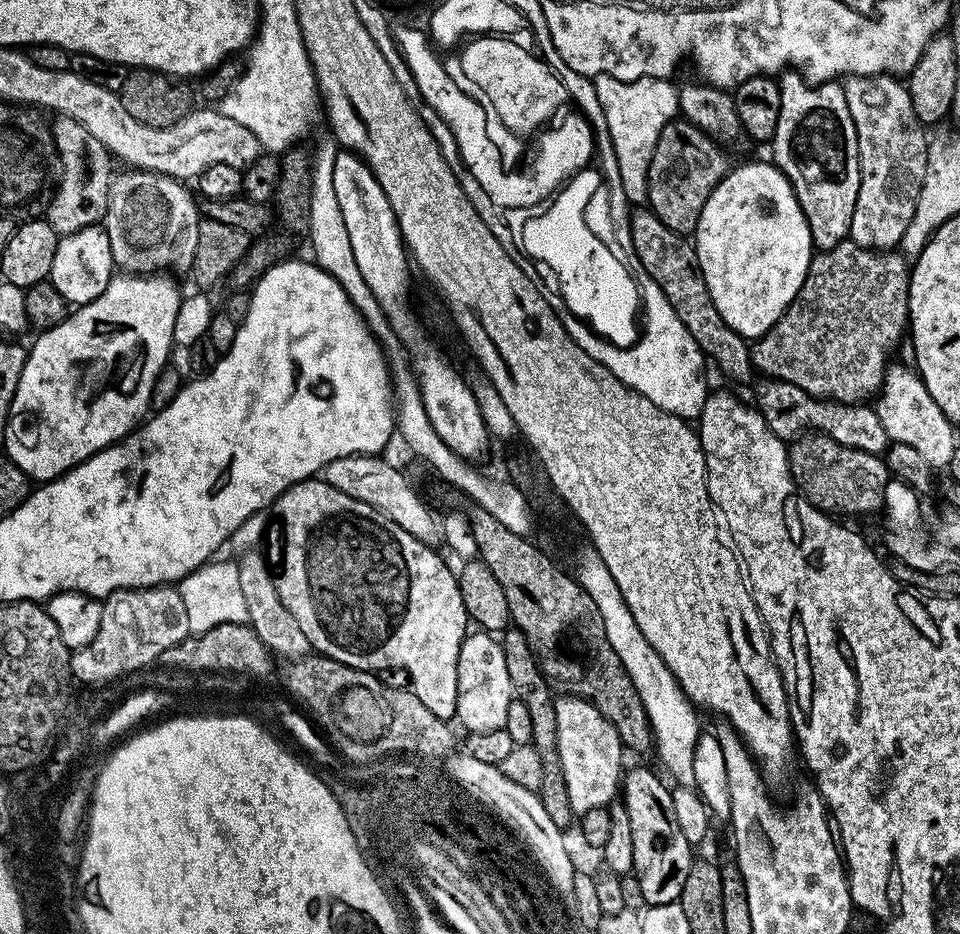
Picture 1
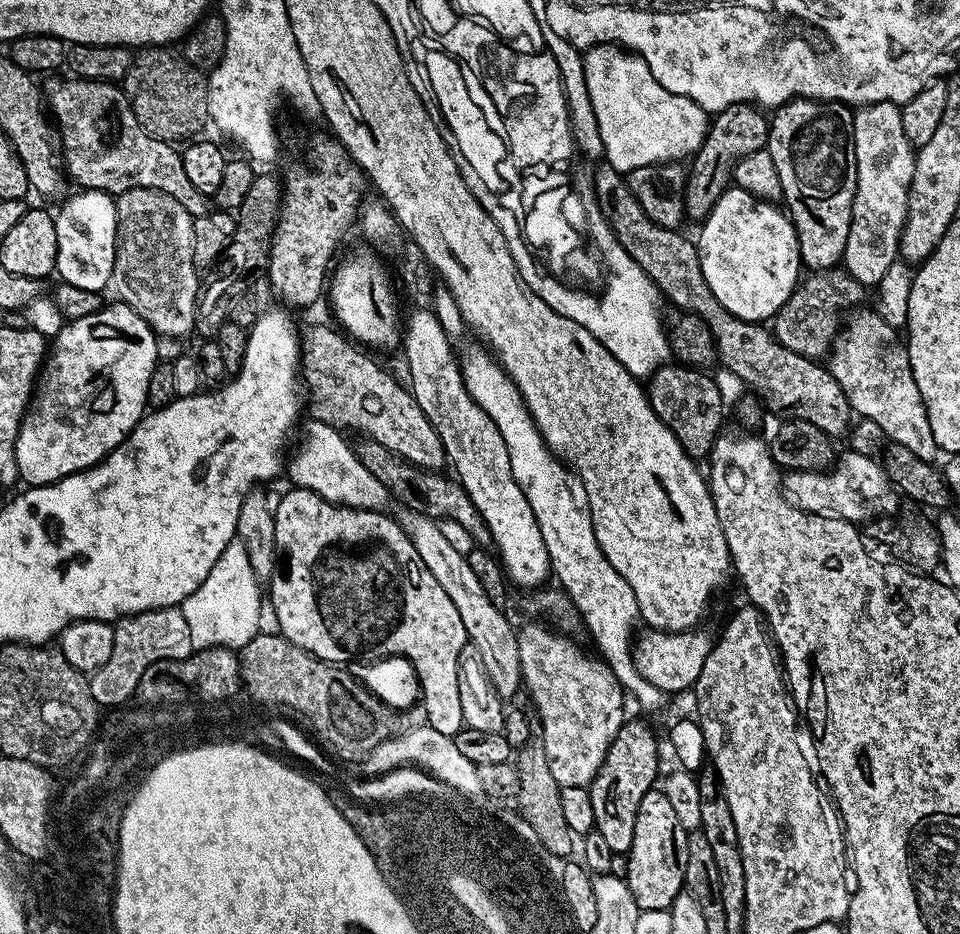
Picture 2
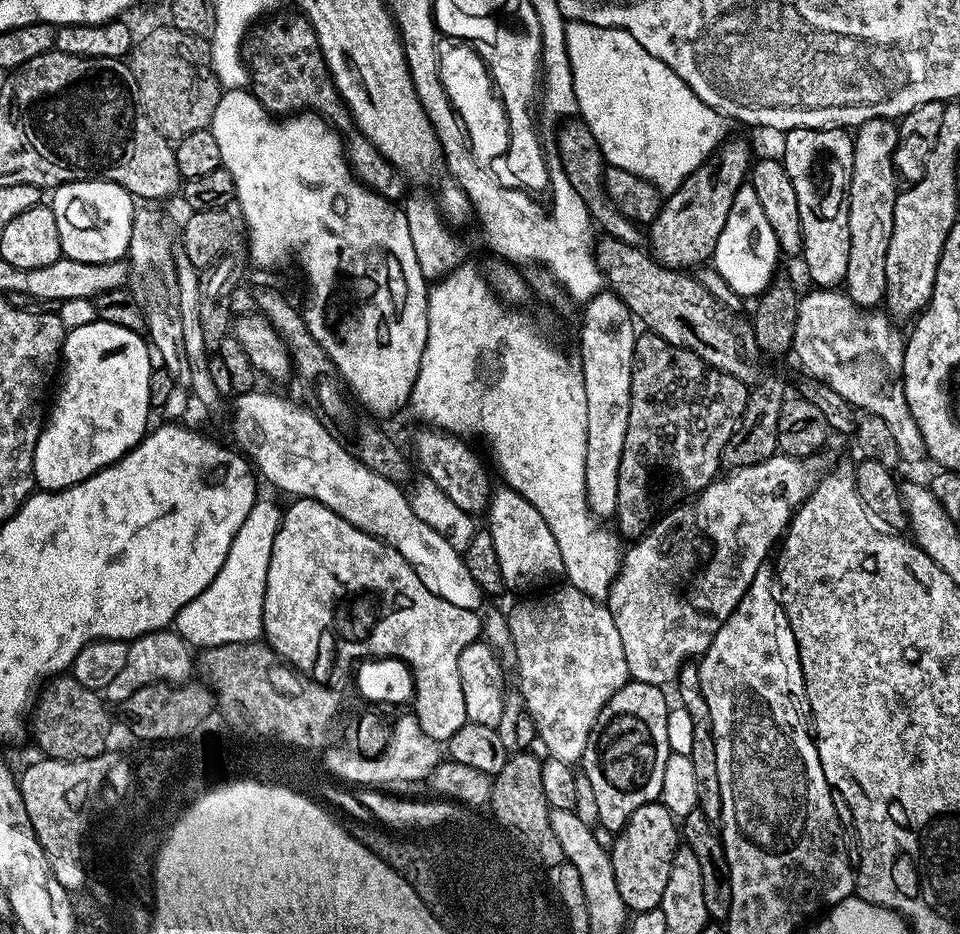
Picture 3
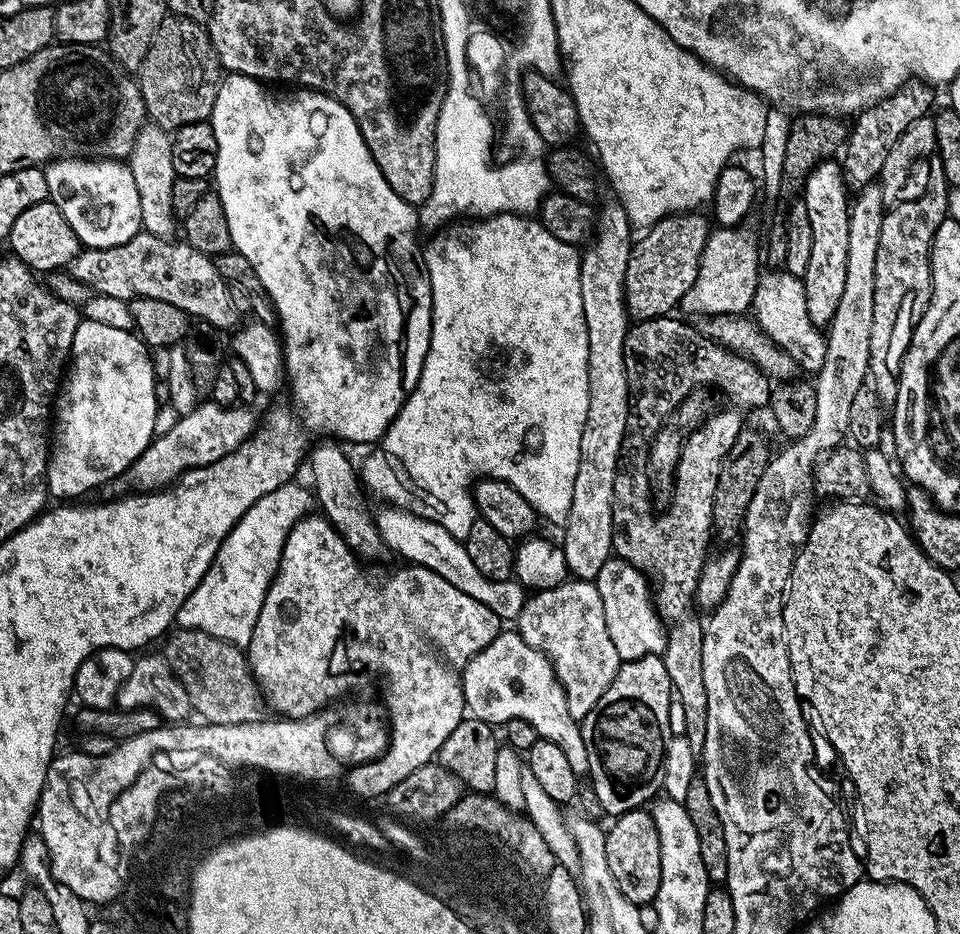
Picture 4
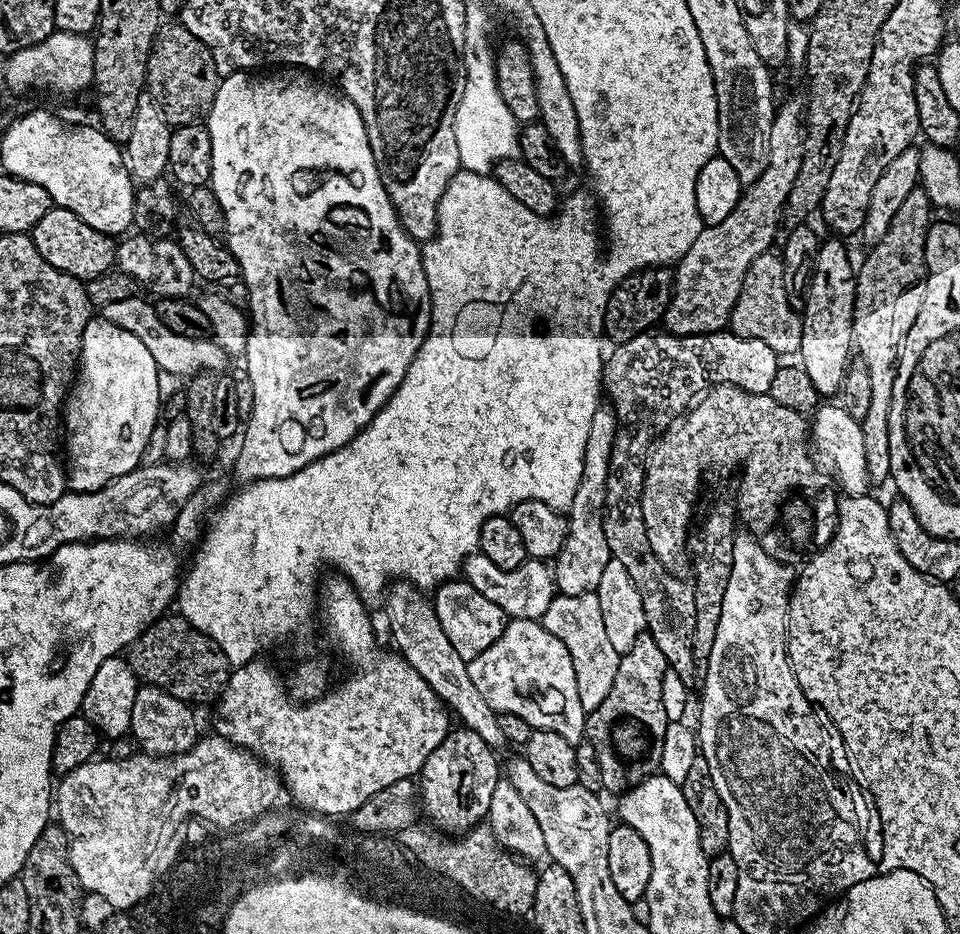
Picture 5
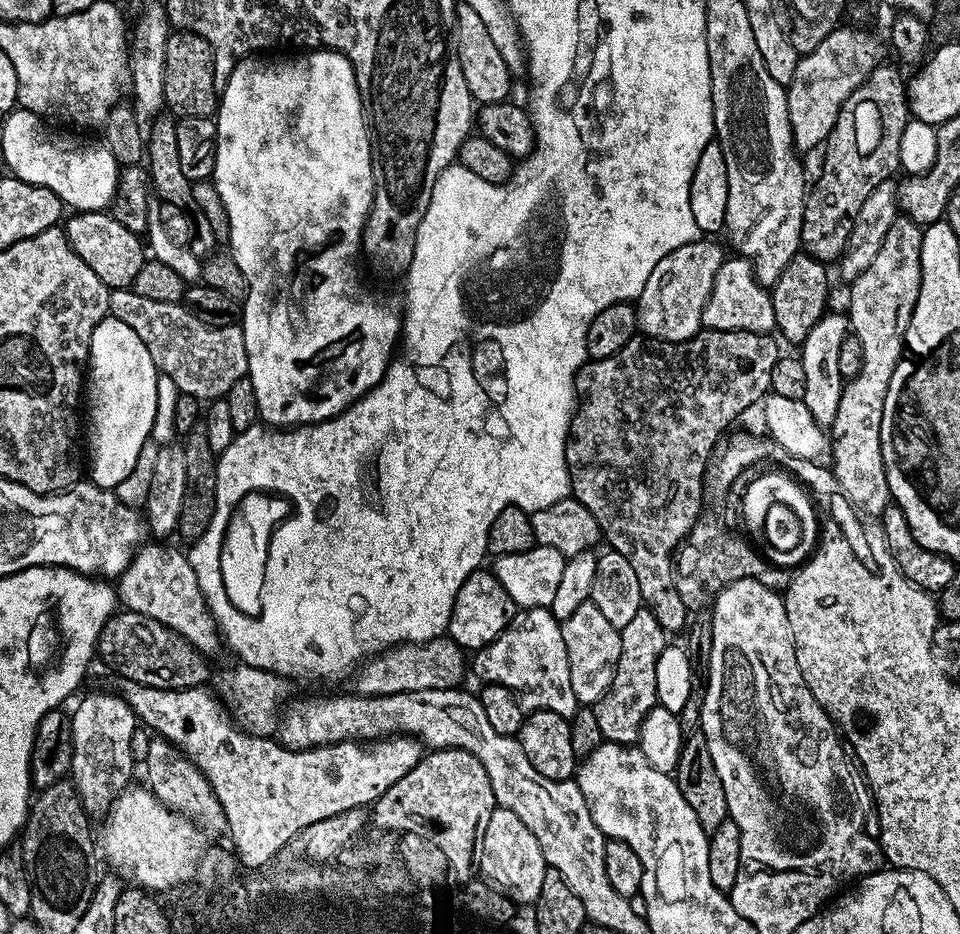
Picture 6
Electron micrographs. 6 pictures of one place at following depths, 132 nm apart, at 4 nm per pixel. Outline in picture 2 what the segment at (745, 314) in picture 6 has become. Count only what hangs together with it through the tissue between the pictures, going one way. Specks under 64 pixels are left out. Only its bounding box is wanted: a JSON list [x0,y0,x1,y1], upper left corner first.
[826,310,938,461]

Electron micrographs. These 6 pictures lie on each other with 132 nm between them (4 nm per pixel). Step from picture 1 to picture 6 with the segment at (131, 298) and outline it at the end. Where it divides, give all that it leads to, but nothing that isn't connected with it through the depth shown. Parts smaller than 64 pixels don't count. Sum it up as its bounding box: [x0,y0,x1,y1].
[86,314,158,490]

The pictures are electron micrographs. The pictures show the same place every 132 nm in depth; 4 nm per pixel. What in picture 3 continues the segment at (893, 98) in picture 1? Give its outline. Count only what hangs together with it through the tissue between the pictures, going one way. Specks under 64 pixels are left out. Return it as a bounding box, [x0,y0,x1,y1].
[844,116,898,310]

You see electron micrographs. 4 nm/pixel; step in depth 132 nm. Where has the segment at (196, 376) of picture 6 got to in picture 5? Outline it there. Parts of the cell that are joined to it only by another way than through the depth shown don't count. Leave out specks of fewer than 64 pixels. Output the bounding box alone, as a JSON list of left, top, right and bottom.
[102,295,230,378]

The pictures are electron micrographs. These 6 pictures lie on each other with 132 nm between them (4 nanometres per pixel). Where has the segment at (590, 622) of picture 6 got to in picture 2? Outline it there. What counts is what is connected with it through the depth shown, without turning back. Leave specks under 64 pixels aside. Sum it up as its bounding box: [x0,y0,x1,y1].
[518,622,626,788]

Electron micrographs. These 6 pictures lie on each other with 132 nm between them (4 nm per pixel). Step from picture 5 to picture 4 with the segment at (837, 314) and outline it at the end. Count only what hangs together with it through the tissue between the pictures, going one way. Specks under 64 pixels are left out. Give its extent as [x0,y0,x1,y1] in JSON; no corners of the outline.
[802,159,850,330]

